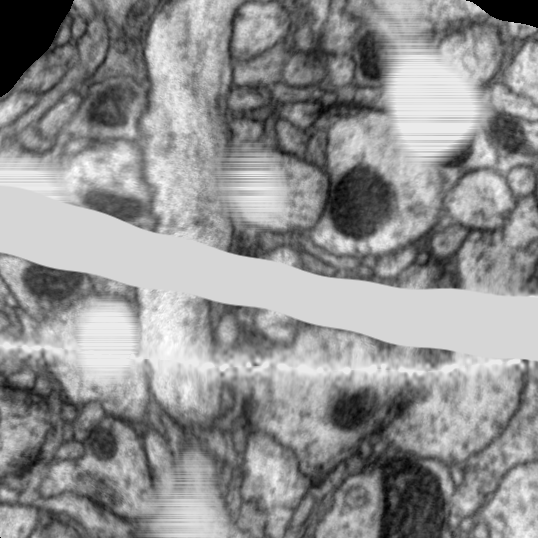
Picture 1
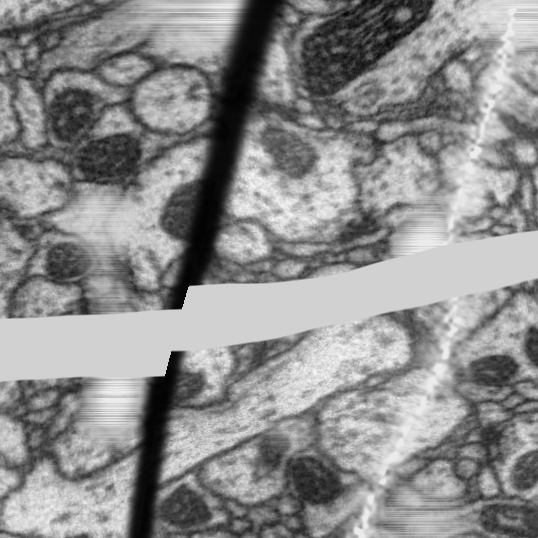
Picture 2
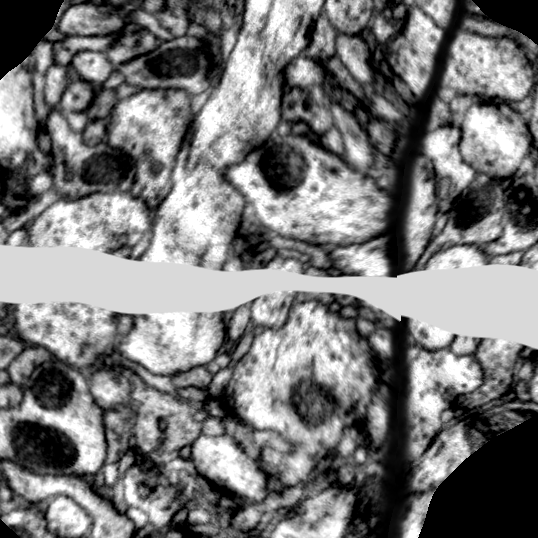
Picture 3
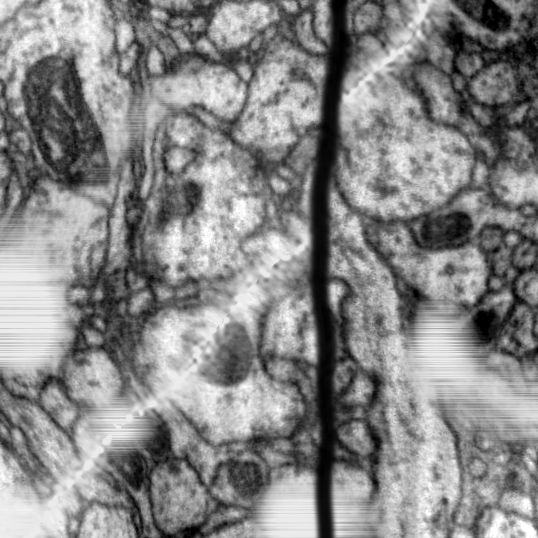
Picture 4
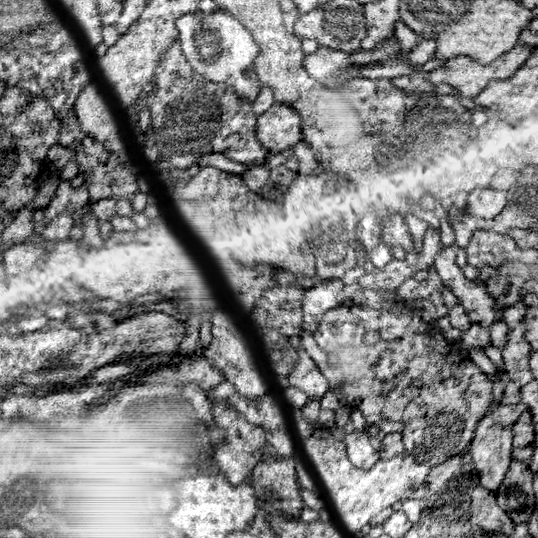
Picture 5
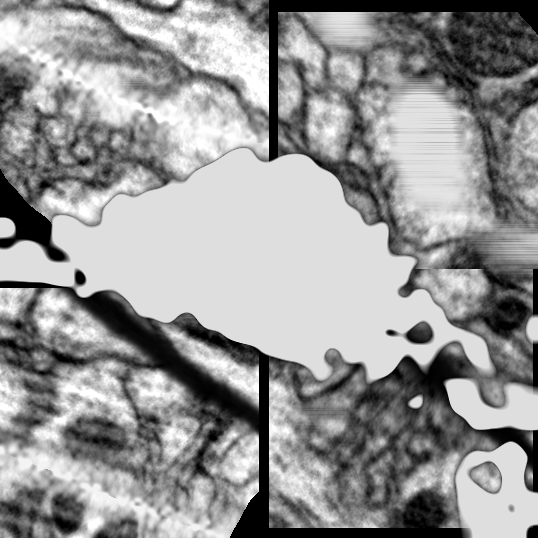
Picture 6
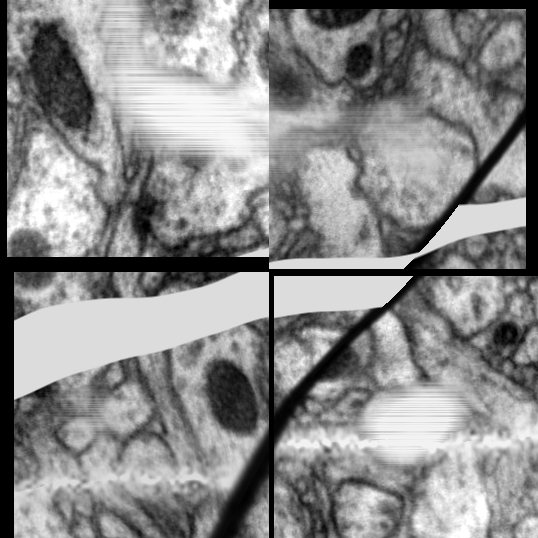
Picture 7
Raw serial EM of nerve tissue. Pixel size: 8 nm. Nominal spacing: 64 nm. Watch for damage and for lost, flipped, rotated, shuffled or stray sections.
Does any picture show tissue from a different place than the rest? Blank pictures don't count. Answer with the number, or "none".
5

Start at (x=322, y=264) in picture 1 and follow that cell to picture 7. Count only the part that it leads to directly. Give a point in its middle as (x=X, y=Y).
(x=250, y=235)

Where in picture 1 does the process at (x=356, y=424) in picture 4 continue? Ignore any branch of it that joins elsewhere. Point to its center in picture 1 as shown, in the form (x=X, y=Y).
(x=262, y=71)

